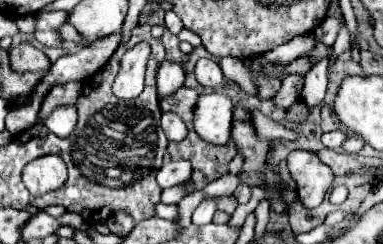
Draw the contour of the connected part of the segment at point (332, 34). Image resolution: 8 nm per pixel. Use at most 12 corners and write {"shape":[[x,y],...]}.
{"shape":[[325,18],[313,30],[331,52],[341,28],[339,18]]}

